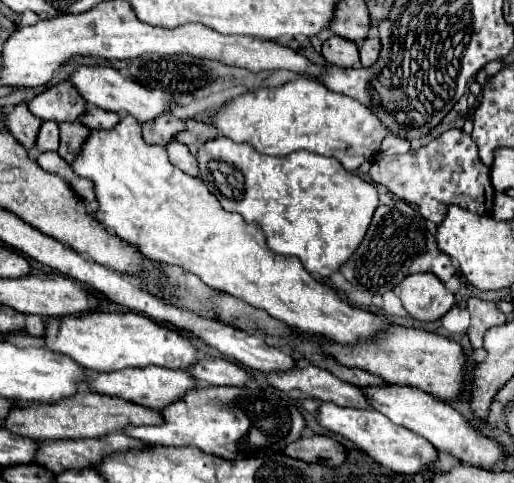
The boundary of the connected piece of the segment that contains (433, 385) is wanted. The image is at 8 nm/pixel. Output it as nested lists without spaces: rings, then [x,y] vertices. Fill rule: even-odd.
[[[392,326],[386,336],[382,336],[376,346],[366,348],[362,344],[358,346],[340,346],[340,344],[332,344],[326,342],[322,338],[310,336],[310,334],[302,334],[308,336],[312,340],[318,340],[322,344],[322,348],[326,348],[326,352],[330,352],[330,356],[334,356],[340,364],[346,366],[358,366],[362,370],[368,370],[376,376],[382,376],[388,384],[402,384],[402,386],[412,386],[418,388],[434,398],[440,398],[444,402],[452,402],[452,400],[460,400],[464,396],[464,388],[466,388],[466,356],[464,350],[460,348],[458,342],[444,338],[440,334],[428,332],[428,330],[418,330],[418,328],[404,328],[404,326]]]

